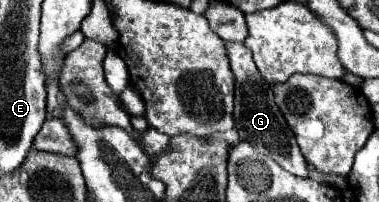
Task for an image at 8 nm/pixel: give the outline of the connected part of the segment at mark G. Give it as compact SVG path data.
M227 42L227 58L231 62L231 70L235 76L235 128L241 136L243 142L249 142L253 148L257 148L257 152L271 156L281 168L285 168L287 172L295 174L295 176L307 176L307 160L303 158L297 142L295 142L295 134L291 132L289 124L285 122L281 110L275 104L273 98L273 90L269 86L269 82L265 82L251 58L249 48L245 48L243 42Z

